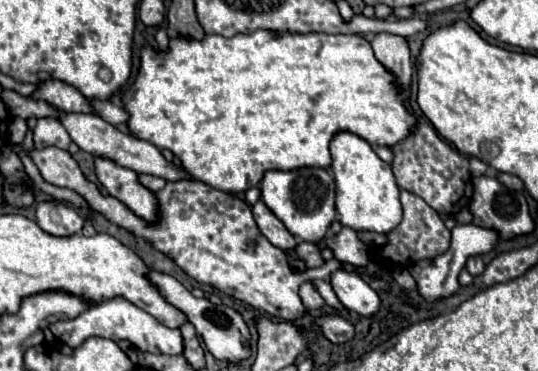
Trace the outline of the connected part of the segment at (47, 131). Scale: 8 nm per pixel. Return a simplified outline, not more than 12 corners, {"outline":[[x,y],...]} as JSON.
{"outline":[[38,118],[34,146],[68,150],[70,136],[60,120]]}

